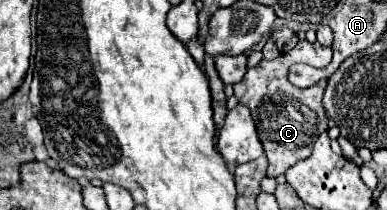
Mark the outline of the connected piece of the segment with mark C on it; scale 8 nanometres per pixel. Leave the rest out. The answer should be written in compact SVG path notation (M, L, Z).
M307 40L297 42L297 46L287 52L279 54L273 60L261 60L257 66L249 68L245 78L233 86L235 98L239 104L247 104L251 110L251 116L257 126L259 140L263 144L265 156L269 160L267 176L275 178L279 174L285 174L293 162L299 162L301 158L309 156L309 150L313 150L313 142L317 140L317 134L327 130L327 116L321 106L325 82L317 82L311 88L297 88L287 80L289 66L295 62L311 62L311 64L329 64L331 62L331 48L321 46L319 42L309 44Z

